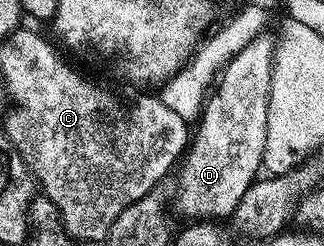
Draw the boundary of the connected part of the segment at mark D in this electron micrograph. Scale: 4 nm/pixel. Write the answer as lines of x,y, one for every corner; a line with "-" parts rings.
259,36
249,42
245,47
238,52
237,55
231,60
230,63
226,64
221,71
218,78
218,83
215,88
211,91
211,94
205,101
204,110
201,113
201,117
197,123
198,130
194,132
193,138
189,143
187,150
183,158
181,159
180,168
180,196
177,200
174,200
174,204
177,204
179,210
192,217
200,220
219,220
218,218
231,217
233,210
237,208
238,202
241,201
242,195
249,189
253,181
257,179
259,171
263,167
265,146
266,146
266,118
269,112
269,92
270,92
270,78
272,77
272,54
275,48
273,39
267,36

